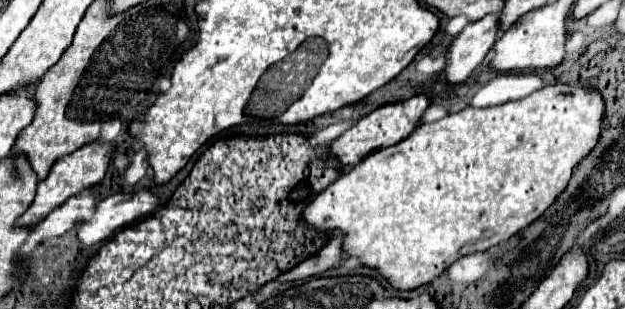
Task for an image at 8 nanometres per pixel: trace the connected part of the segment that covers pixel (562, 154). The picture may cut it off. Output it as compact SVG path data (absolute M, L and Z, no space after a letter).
M547 85L547 87L527 95L523 99L509 101L509 103L503 103L497 107L479 109L479 107L469 105L459 113L451 113L451 115L447 115L435 123L427 123L427 125L417 127L399 145L385 147L385 149L375 151L369 157L365 157L361 163L357 163L345 175L341 175L337 181L333 181L327 189L323 189L317 197L313 197L301 213L301 221L305 225L317 229L317 231L341 231L341 235L343 235L343 243L341 243L343 259L357 257L363 267L371 267L371 269L379 271L379 275L385 277L387 283L391 283L395 289L401 289L401 291L417 289L425 283L429 283L431 279L439 277L459 257L465 257L465 255L471 255L477 251L487 251L487 249L499 245L501 241L507 241L517 231L525 229L527 225L531 225L557 199L557 195L565 189L565 185L571 177L571 169L577 165L577 161L581 161L581 157L585 153L589 153L589 149L597 143L597 137L601 133L603 111L605 111L605 105L603 105L599 93L593 93L593 91L581 89L581 87L571 87L571 85Z

